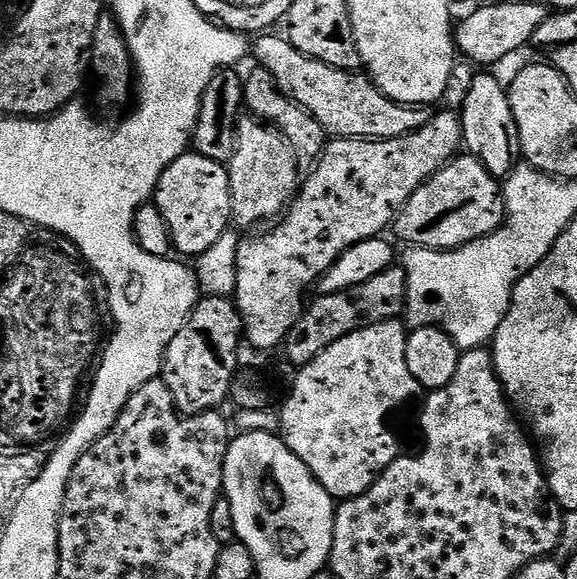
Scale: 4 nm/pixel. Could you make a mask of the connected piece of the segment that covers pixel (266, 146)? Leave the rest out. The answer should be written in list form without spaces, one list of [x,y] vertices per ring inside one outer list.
[[[243,120],[239,123],[237,152],[229,164],[231,213],[236,227],[255,226],[266,218],[278,219],[301,185],[301,171],[295,164],[291,145],[278,130],[268,128],[259,120],[250,121]]]

